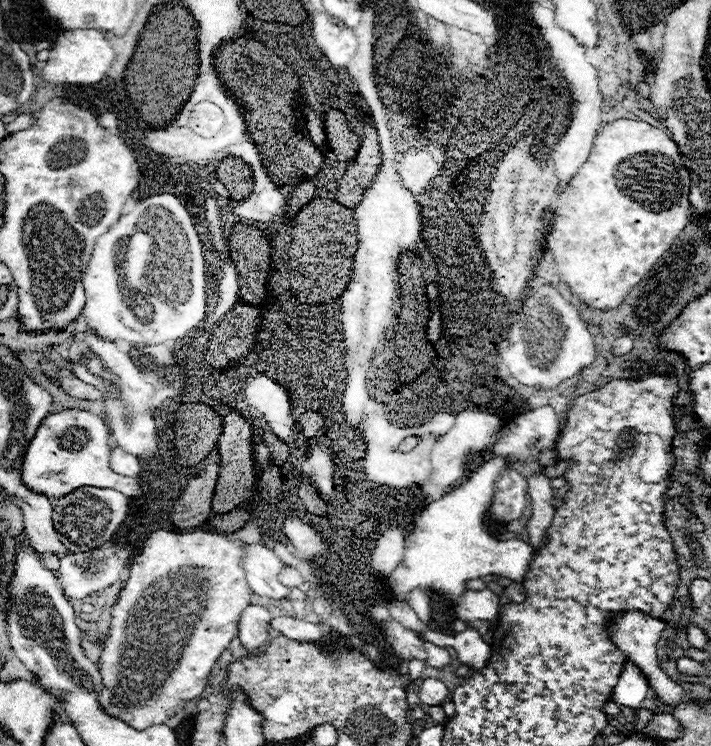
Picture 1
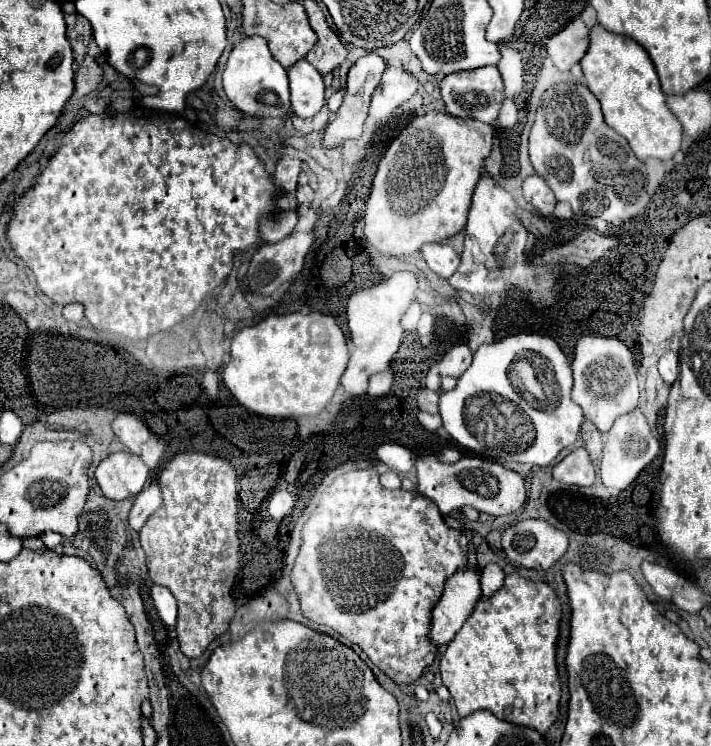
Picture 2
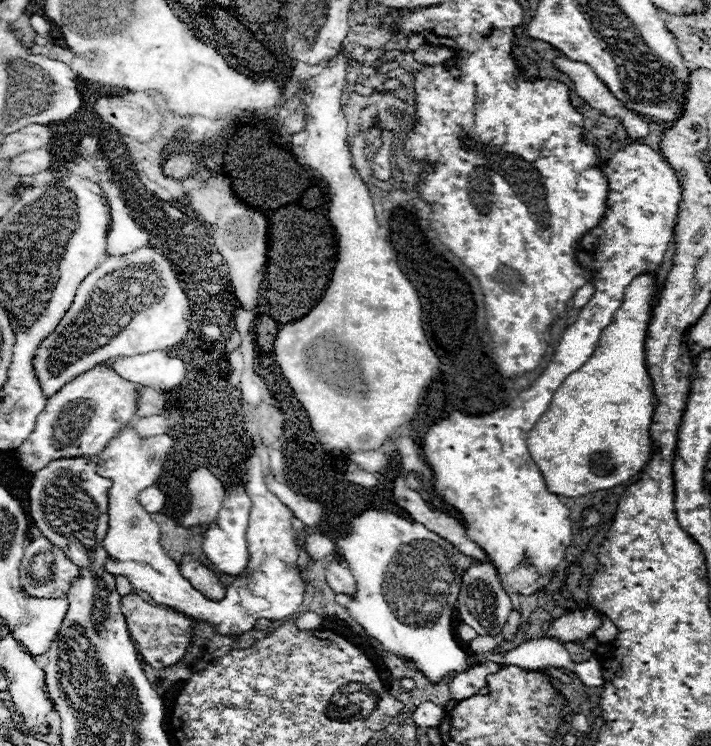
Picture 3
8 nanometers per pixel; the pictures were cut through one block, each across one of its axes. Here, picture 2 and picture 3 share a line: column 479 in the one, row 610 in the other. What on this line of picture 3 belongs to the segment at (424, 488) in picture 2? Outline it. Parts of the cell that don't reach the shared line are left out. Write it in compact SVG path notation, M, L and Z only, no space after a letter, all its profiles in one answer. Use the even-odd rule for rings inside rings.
M474 564L472 568L466 570L466 574L462 576L462 588L460 588L456 610L460 618L468 626L472 626L480 636L482 632L488 632L488 628L504 628L508 620L508 612L512 610L512 602L506 590L500 586L498 572L492 564Z

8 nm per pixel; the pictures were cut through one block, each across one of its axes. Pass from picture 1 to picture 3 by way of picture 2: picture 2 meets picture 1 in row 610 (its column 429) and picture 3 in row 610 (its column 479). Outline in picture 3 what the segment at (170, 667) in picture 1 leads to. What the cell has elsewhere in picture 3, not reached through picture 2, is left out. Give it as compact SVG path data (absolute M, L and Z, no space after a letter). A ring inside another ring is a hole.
M128 594L122 598L122 614L128 624L128 634L136 646L136 650L140 652L144 664L152 666L154 670L160 670L160 668L178 664L186 656L186 652L192 644L192 636L194 636L194 624L192 624L190 616L186 616L170 606L148 604L136 594Z

